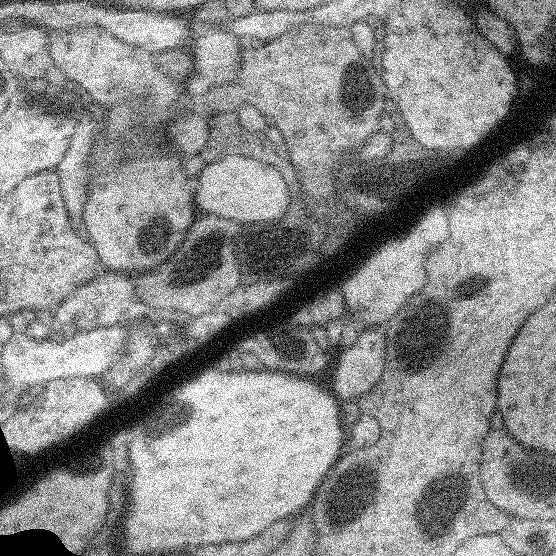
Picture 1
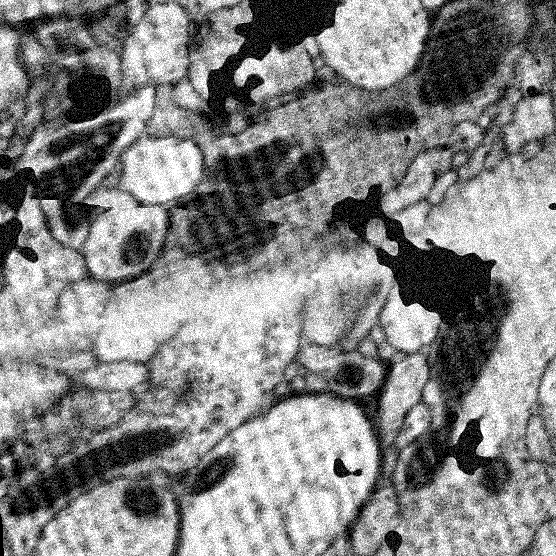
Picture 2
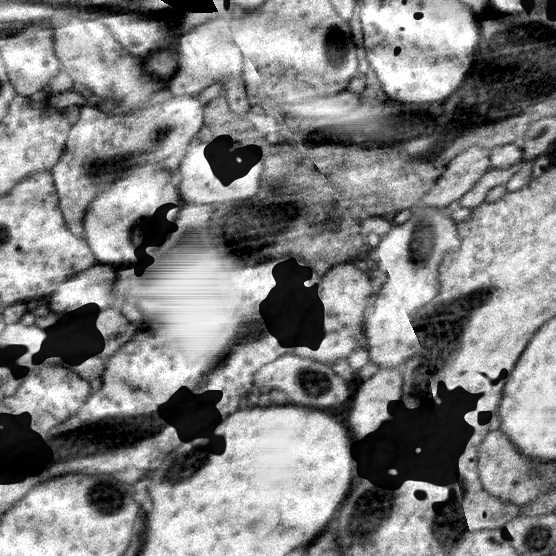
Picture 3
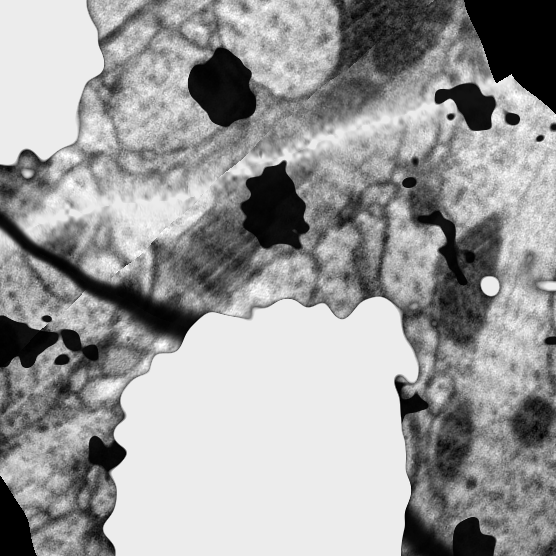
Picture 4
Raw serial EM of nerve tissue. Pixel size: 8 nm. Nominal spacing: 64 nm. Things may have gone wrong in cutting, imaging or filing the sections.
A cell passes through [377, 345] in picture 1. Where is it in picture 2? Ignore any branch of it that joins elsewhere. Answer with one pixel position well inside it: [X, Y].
[409, 375]

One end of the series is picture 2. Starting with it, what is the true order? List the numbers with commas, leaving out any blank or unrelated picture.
2, 4, 3, 1

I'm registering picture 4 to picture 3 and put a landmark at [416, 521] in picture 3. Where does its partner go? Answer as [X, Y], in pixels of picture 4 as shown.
[499, 443]

